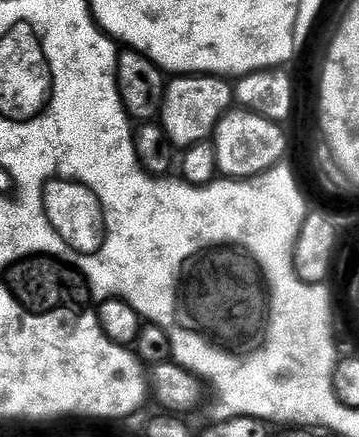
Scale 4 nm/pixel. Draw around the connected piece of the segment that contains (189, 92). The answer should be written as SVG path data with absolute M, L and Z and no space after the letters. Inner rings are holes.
M179 75L168 80L165 89L165 100L159 116L160 126L165 128L167 137L174 148L184 149L197 143L204 143L217 130L217 122L234 106L235 91L230 80L215 75Z

